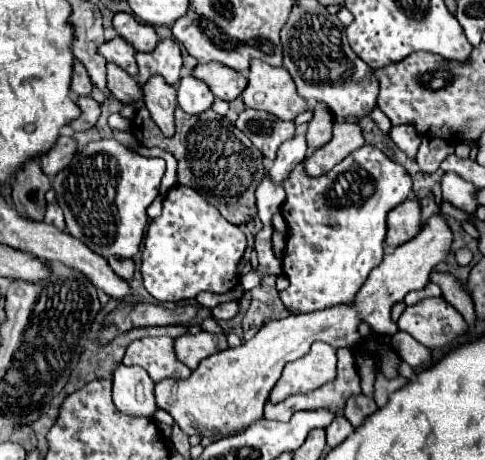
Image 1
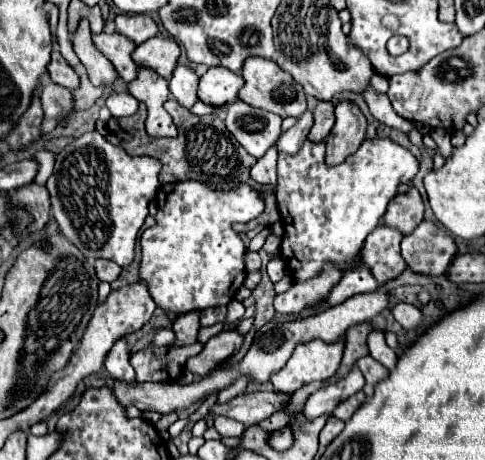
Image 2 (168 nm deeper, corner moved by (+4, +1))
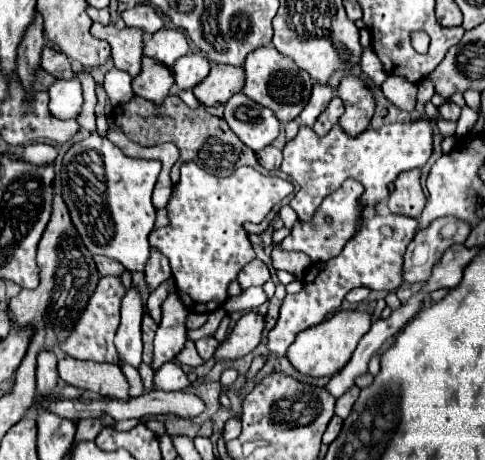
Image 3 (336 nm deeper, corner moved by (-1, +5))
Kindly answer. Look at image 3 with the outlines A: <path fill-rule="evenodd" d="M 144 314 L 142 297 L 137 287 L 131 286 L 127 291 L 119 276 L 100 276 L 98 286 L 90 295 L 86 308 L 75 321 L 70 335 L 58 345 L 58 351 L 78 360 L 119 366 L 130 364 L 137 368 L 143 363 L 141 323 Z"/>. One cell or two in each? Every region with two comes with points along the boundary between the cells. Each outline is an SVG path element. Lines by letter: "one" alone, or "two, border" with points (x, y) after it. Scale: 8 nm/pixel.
A: two, border (126, 290), (121, 297), (120, 319), (113, 338), (118, 358), (123, 363)

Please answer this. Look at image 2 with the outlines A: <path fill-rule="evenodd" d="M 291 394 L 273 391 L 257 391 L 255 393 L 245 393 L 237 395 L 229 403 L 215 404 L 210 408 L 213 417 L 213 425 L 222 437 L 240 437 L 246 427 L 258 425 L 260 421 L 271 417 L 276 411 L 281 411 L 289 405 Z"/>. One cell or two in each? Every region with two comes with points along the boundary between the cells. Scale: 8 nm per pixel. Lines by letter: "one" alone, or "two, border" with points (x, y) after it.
A: two, border (213, 415), (224, 414), (240, 421), (246, 426)

